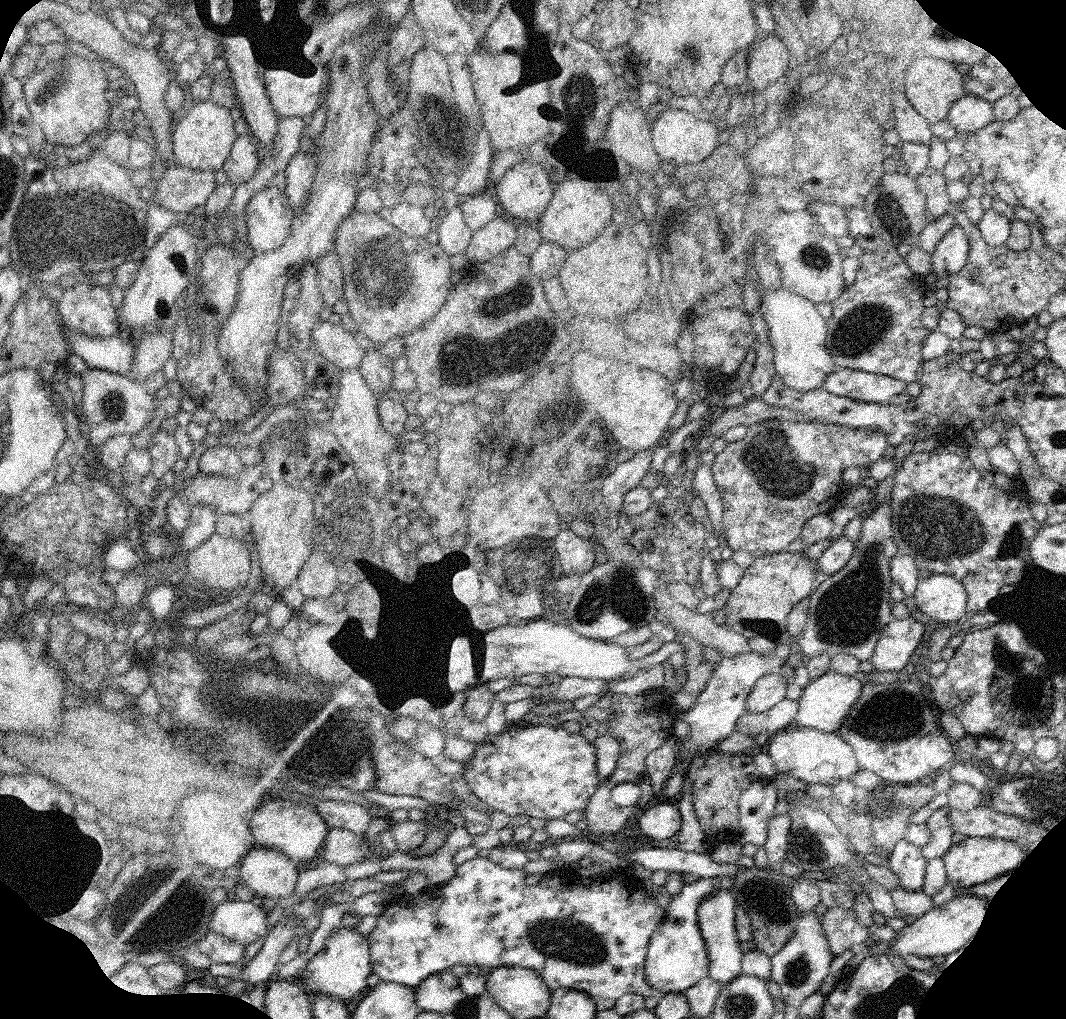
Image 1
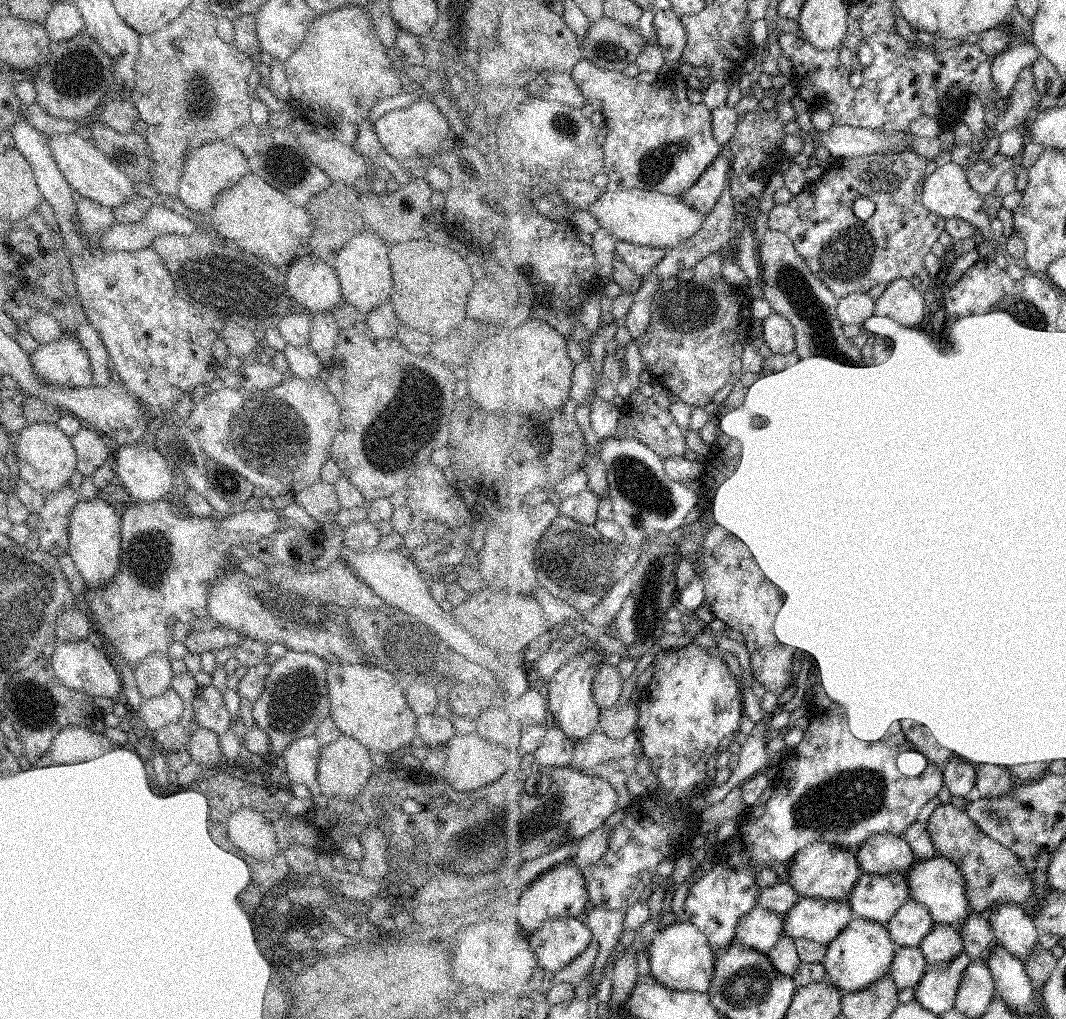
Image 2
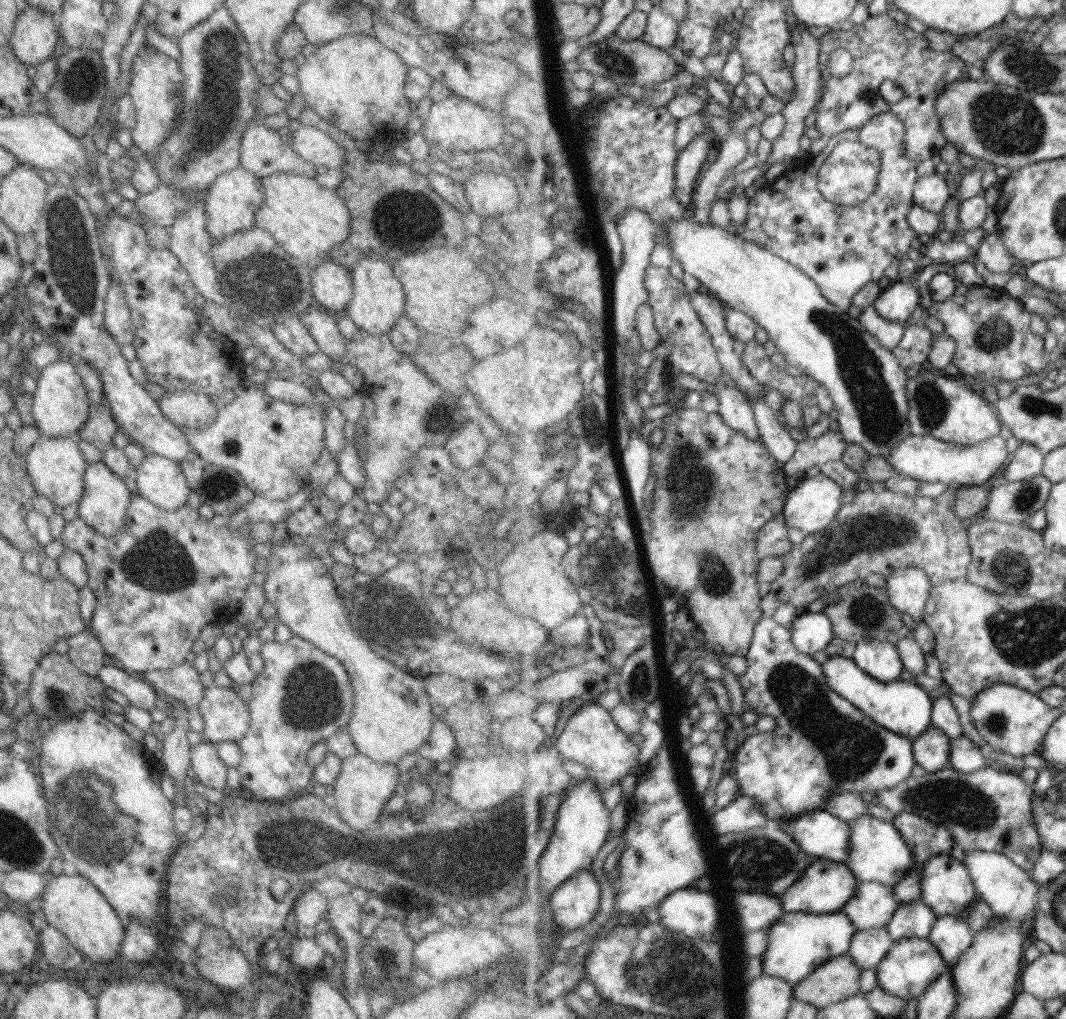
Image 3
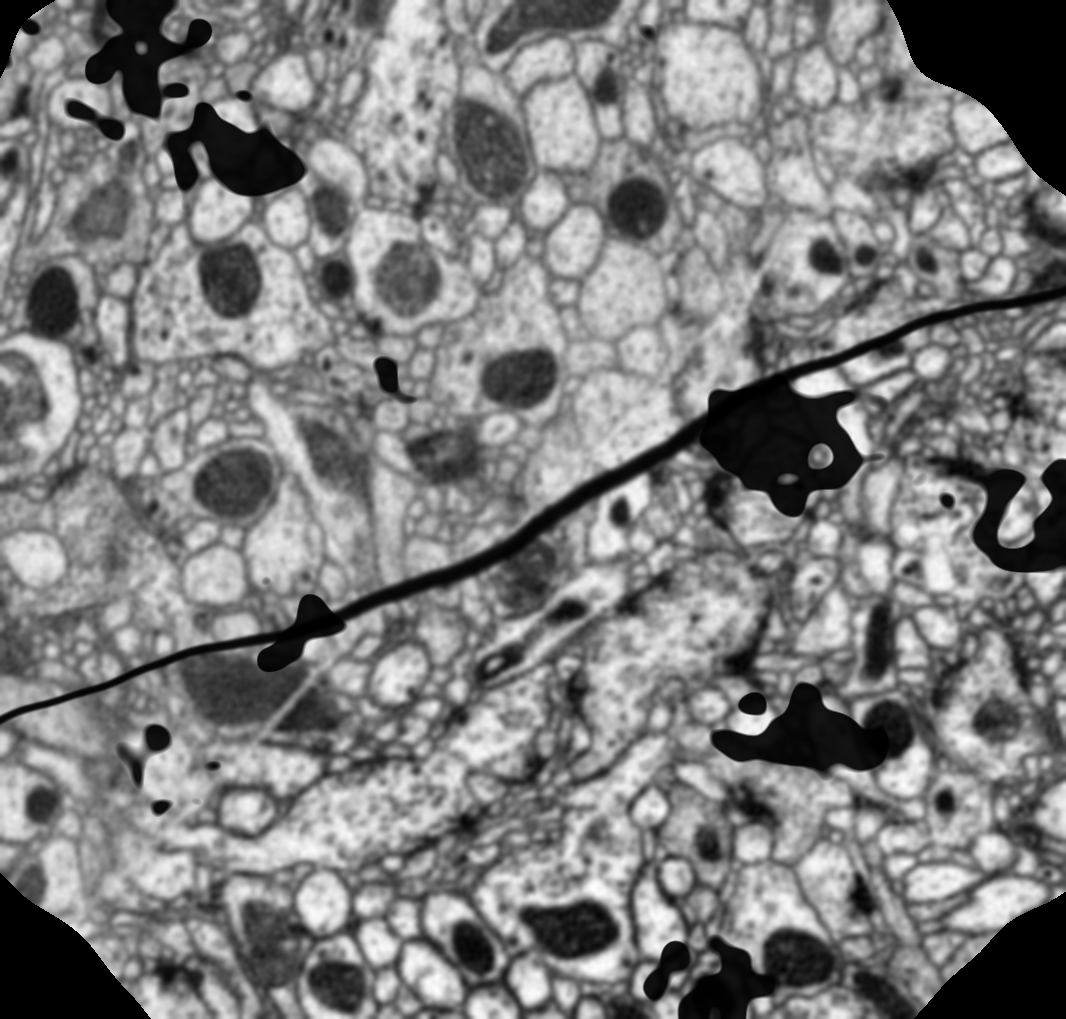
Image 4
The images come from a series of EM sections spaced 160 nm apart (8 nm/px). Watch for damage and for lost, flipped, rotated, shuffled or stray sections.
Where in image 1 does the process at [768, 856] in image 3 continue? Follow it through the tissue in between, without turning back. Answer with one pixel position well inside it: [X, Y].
[521, 993]

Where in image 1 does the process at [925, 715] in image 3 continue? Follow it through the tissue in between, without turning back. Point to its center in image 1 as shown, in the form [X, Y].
[677, 960]

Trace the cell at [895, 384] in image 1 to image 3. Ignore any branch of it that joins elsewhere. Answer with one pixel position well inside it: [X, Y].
[690, 160]

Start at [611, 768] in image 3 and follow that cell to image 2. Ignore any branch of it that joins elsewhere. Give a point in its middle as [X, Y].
[572, 702]

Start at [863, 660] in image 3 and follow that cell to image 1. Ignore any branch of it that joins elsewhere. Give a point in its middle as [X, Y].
[717, 918]

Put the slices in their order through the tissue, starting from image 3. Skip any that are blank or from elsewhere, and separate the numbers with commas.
3, 4, 2, 1

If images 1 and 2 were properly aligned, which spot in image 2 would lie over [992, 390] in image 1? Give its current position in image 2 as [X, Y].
[796, 115]

